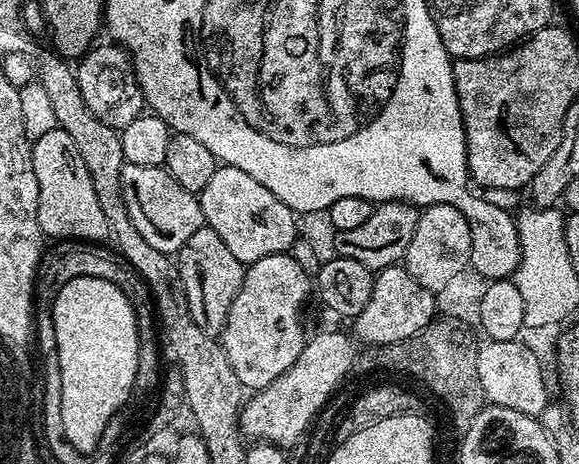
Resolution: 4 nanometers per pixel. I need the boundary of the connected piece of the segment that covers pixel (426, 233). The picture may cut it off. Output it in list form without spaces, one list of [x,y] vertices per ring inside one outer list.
[[[435,202],[419,213],[416,236],[412,236],[412,244],[408,244],[404,265],[412,280],[437,292],[455,276],[468,270],[471,252],[472,237],[469,236],[468,223],[464,216],[449,202]]]

